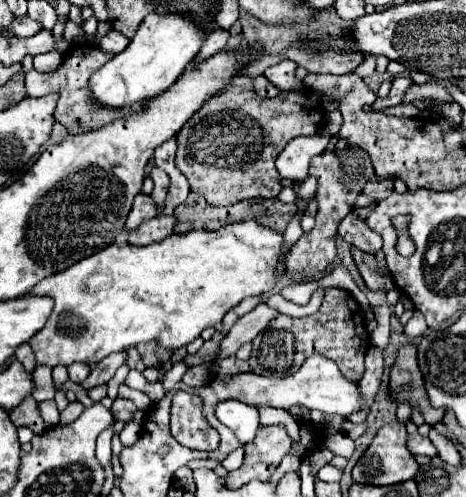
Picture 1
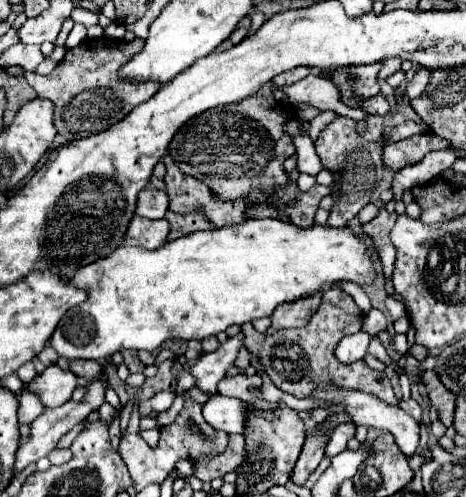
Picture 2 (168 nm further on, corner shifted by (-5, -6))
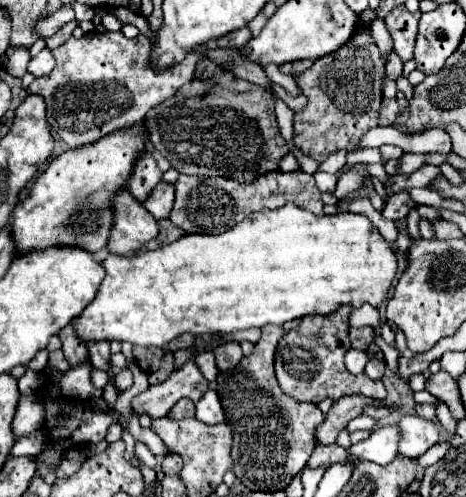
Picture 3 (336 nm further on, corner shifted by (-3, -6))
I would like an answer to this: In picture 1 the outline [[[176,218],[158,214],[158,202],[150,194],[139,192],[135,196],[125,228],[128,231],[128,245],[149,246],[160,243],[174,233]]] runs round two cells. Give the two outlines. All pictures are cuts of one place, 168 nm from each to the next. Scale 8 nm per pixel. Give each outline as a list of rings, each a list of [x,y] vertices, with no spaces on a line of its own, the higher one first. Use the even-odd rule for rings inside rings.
[[[139,192],[135,196],[131,212],[127,217],[125,228],[127,231],[135,229],[145,219],[155,217],[158,214],[158,202],[153,200],[150,194]]]
[[[157,214],[155,217],[145,219],[135,229],[128,231],[128,245],[149,246],[160,243],[174,233],[176,218],[165,214]]]

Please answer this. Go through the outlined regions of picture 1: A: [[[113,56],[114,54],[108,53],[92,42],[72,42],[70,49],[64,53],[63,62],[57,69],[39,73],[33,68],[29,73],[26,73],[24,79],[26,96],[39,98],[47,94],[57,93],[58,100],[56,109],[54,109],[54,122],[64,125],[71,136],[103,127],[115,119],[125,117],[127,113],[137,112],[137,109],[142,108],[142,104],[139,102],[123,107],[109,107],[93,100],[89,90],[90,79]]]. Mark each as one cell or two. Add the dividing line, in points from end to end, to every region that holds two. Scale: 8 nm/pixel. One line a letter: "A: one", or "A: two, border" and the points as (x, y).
A: one

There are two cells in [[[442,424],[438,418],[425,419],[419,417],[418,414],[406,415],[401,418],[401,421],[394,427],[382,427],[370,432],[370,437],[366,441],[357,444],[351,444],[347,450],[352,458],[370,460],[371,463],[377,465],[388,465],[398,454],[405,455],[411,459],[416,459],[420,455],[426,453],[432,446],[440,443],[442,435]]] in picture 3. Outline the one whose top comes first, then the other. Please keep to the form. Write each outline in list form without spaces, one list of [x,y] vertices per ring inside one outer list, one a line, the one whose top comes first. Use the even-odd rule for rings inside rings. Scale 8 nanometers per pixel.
[[[418,414],[402,417],[397,427],[401,429],[400,454],[411,459],[420,457],[432,446],[440,443],[443,432],[438,418],[425,419]]]
[[[397,426],[372,430],[369,436],[366,441],[351,444],[347,451],[352,458],[388,465],[400,454],[401,429]]]

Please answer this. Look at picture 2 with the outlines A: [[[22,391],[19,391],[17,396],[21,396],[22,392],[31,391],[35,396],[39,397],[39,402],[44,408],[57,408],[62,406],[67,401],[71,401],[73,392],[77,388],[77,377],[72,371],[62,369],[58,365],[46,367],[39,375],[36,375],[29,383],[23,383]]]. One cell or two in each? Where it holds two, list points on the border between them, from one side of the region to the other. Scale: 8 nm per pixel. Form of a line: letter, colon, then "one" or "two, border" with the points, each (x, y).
A: one

